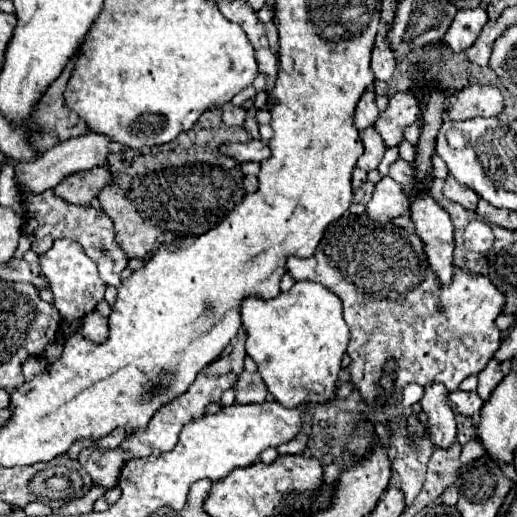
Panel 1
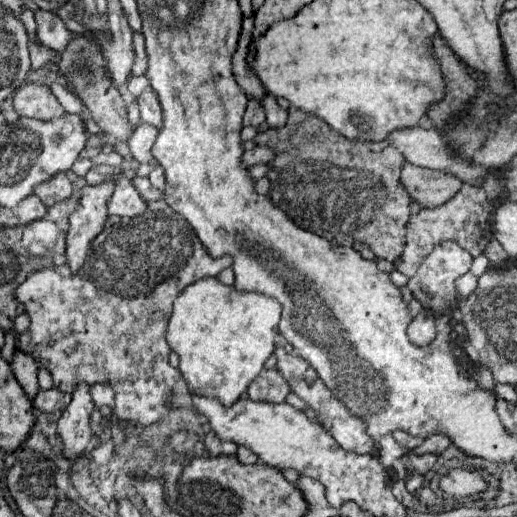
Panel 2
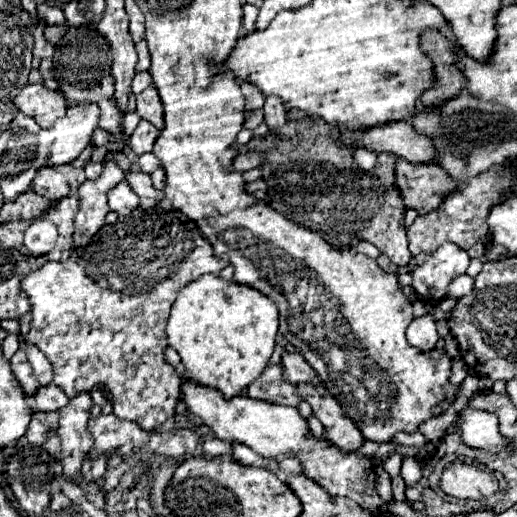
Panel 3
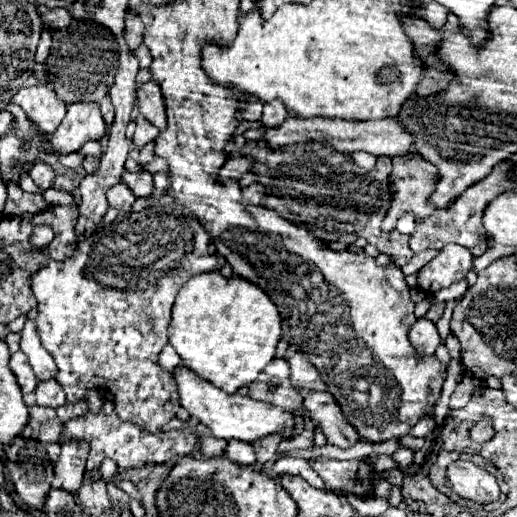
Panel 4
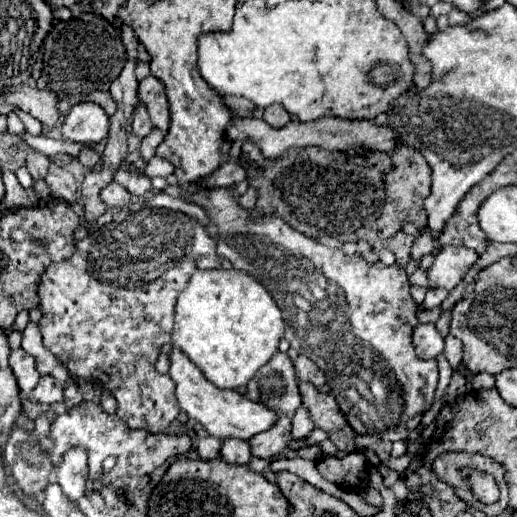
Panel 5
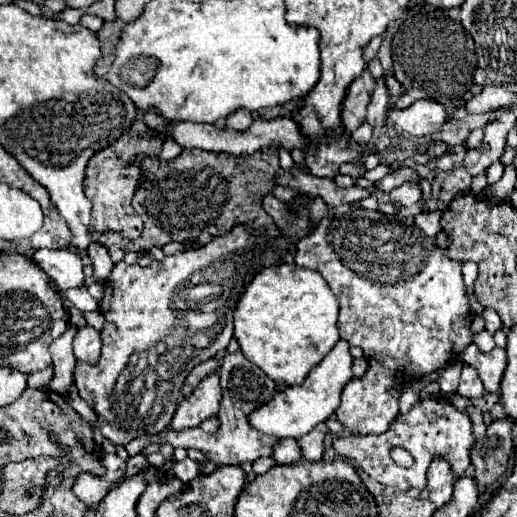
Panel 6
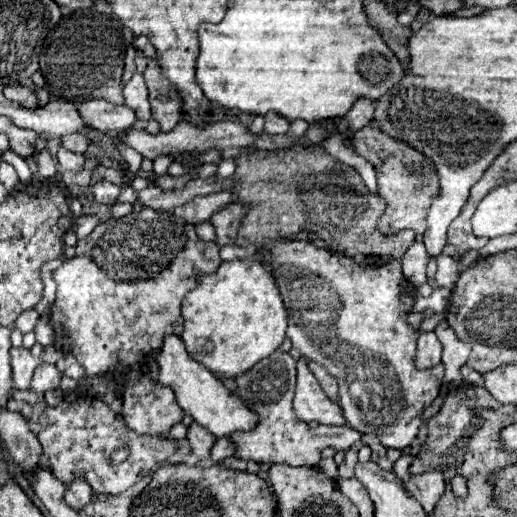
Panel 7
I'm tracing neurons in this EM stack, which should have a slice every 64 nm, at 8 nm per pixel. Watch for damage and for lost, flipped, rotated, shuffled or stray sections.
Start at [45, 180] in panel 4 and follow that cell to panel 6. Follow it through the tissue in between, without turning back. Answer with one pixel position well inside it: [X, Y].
[476, 161]

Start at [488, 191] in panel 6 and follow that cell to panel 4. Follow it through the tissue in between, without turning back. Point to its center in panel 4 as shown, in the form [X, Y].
[18, 202]

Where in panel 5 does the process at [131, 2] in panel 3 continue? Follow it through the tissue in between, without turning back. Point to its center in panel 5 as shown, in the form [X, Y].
[130, 38]

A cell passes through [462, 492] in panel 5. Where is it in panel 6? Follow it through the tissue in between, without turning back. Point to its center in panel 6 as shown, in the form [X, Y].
[31, 474]

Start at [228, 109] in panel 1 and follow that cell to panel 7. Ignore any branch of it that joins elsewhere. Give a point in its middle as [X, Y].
[275, 124]

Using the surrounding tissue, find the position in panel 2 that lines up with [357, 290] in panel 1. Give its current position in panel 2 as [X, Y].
[159, 290]

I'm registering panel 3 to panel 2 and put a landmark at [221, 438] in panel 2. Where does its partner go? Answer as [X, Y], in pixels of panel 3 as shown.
[221, 438]

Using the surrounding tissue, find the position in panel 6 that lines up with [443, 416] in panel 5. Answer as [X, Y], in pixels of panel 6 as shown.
[73, 416]

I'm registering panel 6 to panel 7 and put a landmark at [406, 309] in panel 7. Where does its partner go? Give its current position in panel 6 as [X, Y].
[110, 309]

